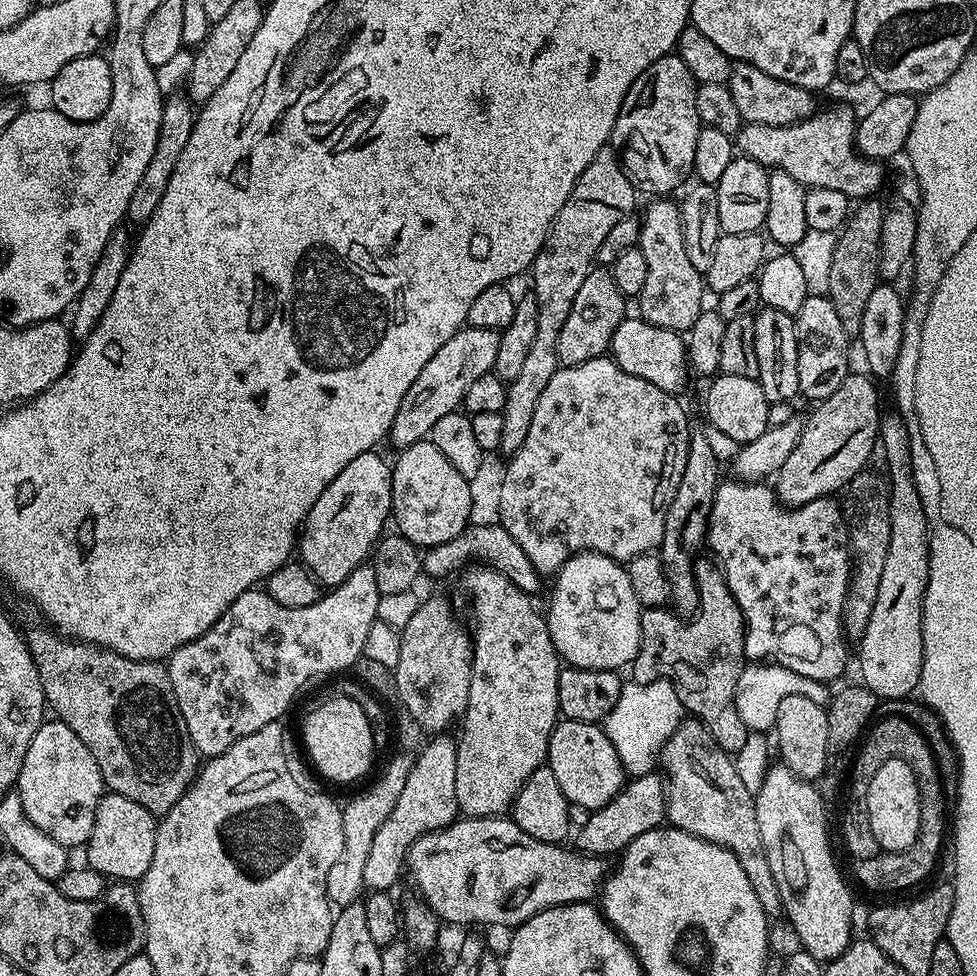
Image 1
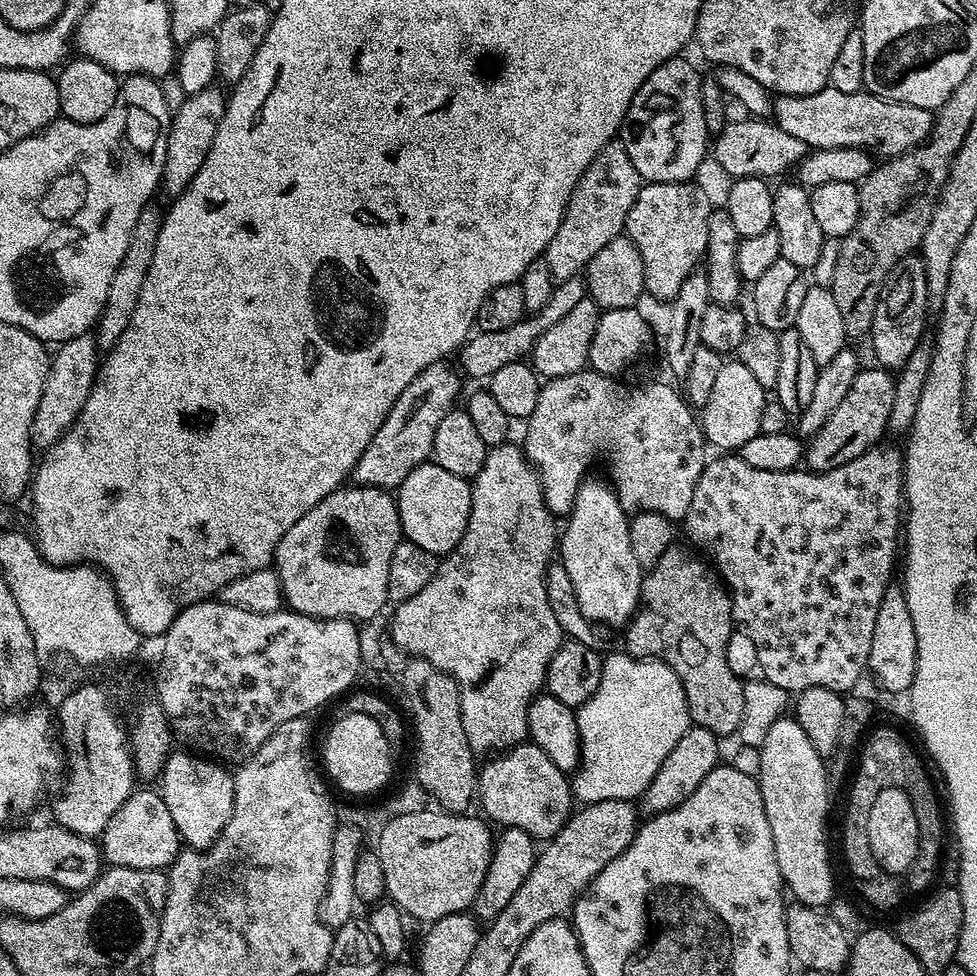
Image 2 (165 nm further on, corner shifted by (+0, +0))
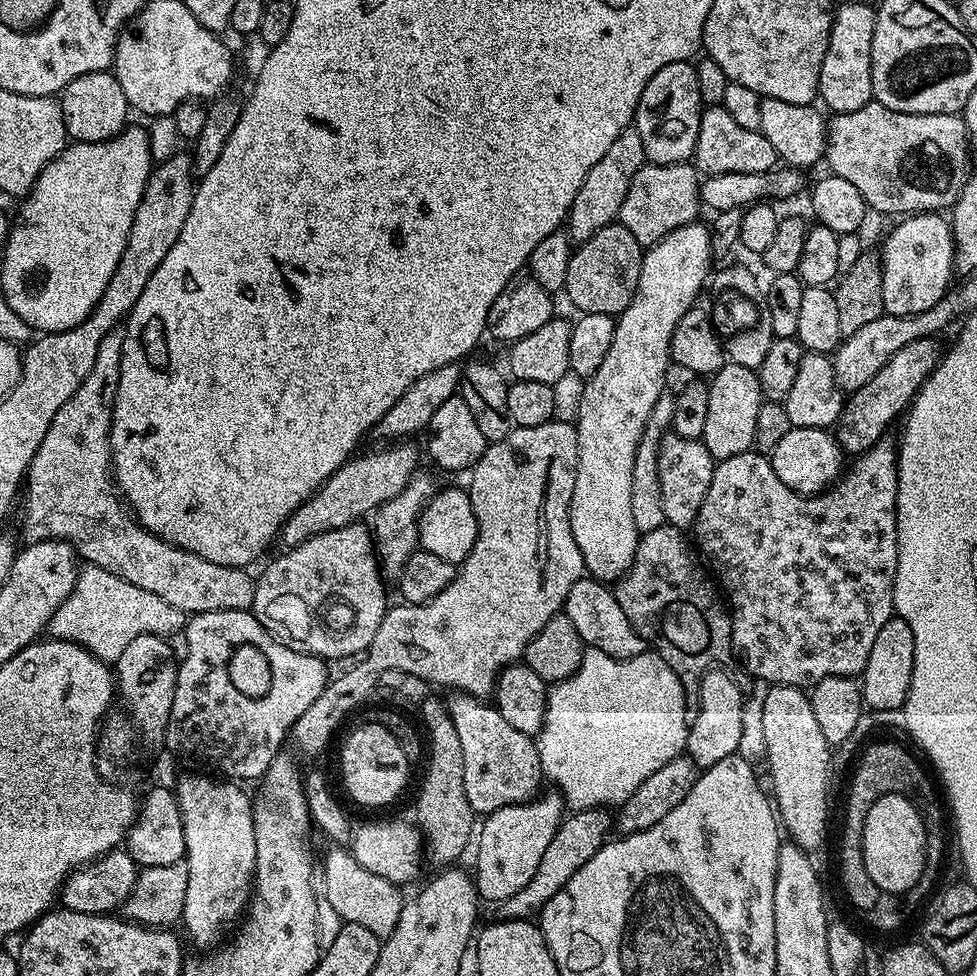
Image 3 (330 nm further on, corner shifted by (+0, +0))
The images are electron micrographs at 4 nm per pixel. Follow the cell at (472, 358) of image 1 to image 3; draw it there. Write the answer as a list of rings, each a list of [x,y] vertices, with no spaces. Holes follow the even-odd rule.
[[[396,442],[384,447],[388,448],[376,448],[365,456],[350,458],[311,498],[302,502],[298,510],[289,514],[278,533],[278,540],[284,543],[285,549],[301,544],[311,536],[359,521],[402,492],[418,471],[416,463],[420,456],[422,460],[421,449],[419,452],[412,442]]]

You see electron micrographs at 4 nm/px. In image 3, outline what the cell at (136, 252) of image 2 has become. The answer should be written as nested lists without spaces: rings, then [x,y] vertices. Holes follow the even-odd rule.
[[[116,330],[108,332],[102,342],[98,342],[98,354],[94,354],[94,366],[90,366],[90,374],[86,374],[78,390],[74,390],[74,394],[60,407],[58,414],[54,414],[50,430],[46,430],[46,438],[42,438],[30,462],[26,483],[22,488],[24,532],[29,536],[27,539],[32,542],[41,538],[65,540],[75,548],[81,561],[101,567],[134,586],[142,587],[187,614],[251,609],[256,585],[248,568],[218,566],[190,550],[174,546],[161,536],[154,535],[136,519],[114,483],[110,430],[114,398],[118,394],[118,378],[122,374],[123,345],[123,335]]]

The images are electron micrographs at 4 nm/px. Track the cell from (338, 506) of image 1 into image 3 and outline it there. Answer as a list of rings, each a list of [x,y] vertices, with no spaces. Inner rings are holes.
[[[353,522],[335,528],[329,532],[323,532],[317,536],[311,536],[308,540],[301,544],[296,544],[293,548],[281,551],[281,556],[277,560],[272,560],[264,568],[264,573],[258,576],[255,581],[256,589],[254,590],[254,598],[252,599],[251,611],[255,612],[258,622],[262,622],[262,626],[276,639],[281,640],[286,646],[290,646],[296,652],[305,652],[311,656],[319,656],[325,662],[333,662],[343,655],[355,654],[359,651],[368,651],[370,642],[374,642],[374,634],[378,634],[378,626],[382,626],[382,618],[387,614],[390,607],[390,601],[384,597],[385,577],[382,575],[380,566],[380,557],[376,555],[376,541],[367,527],[363,528],[363,523]]]

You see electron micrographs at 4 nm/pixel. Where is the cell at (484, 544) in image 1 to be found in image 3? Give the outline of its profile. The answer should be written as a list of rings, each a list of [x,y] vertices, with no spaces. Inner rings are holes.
[[[591,575],[581,576],[578,582],[574,582],[574,586],[570,586],[570,594],[566,594],[562,612],[570,618],[570,622],[574,622],[574,630],[578,630],[578,634],[584,639],[588,648],[597,648],[619,660],[634,658],[649,651],[648,641],[641,638],[638,630],[634,630],[634,626],[630,626],[630,618],[626,618],[626,610],[618,606],[615,591],[607,583]]]

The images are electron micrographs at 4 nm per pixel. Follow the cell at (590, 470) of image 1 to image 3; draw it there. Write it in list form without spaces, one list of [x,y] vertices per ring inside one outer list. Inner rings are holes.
[[[675,434],[665,435],[660,442],[658,476],[662,482],[662,502],[667,523],[681,530],[691,529],[695,525],[698,510],[702,510],[702,498],[706,498],[706,490],[710,490],[713,467],[712,455],[710,450],[706,450],[703,439],[691,440]]]

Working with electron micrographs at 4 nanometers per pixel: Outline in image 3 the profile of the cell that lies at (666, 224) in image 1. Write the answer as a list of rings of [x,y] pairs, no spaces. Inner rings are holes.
[[[646,162],[634,174],[626,198],[622,198],[622,210],[618,220],[632,231],[640,245],[657,244],[675,228],[693,223],[702,212],[700,202],[700,181],[695,163],[653,164]]]

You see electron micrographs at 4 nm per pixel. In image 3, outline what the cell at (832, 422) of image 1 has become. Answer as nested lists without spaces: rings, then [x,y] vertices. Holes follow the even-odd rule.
[[[922,336],[919,340],[910,342],[902,350],[866,382],[856,392],[851,393],[844,401],[844,409],[840,419],[834,425],[834,435],[839,442],[841,449],[848,454],[859,454],[870,450],[879,440],[885,439],[888,427],[892,424],[892,419],[896,415],[903,413],[905,409],[915,400],[924,381],[931,376],[932,371],[942,359],[942,347],[939,339],[931,336]],[[852,452],[852,453],[851,453]]]

